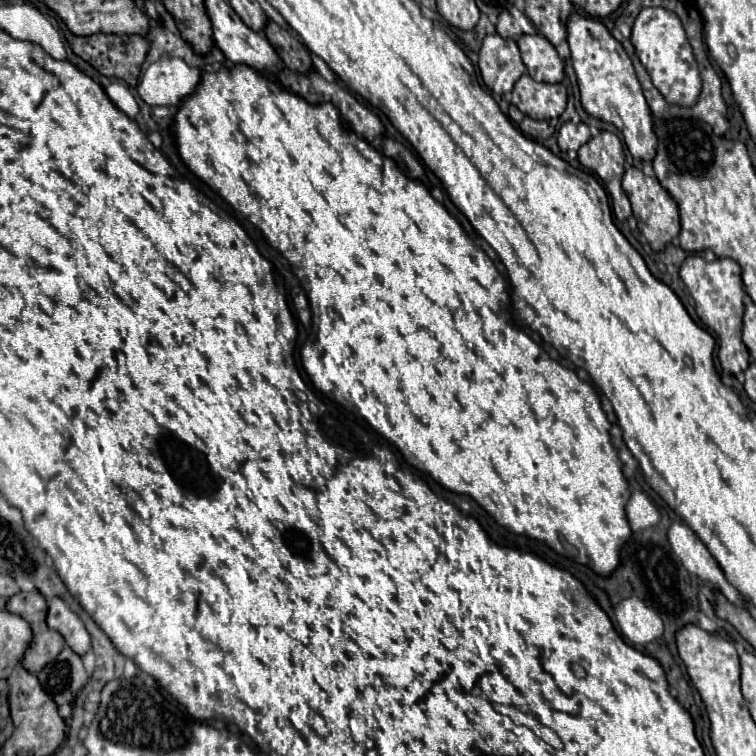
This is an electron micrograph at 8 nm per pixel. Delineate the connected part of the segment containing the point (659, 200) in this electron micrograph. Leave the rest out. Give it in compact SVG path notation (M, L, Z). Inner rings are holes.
M628 167L624 171L624 179L622 179L622 189L628 195L630 203L632 203L632 213L638 221L638 229L642 231L642 235L648 239L650 247L654 251L664 249L670 241L674 241L680 233L680 215L678 215L678 205L676 201L668 195L666 189L662 189L662 185L658 183L658 179L644 175L638 167Z

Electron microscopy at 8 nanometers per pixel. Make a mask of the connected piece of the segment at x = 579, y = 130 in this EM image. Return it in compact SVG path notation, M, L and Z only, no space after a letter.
M564 123L558 131L558 147L562 151L576 151L590 139L590 131L586 123Z

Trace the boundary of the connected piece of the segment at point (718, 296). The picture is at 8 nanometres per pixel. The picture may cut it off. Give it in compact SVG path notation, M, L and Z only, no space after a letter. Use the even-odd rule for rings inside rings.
M690 255L684 265L680 267L680 279L684 281L686 289L690 291L696 303L698 319L718 335L720 349L718 359L724 373L738 375L746 371L750 353L742 343L742 315L744 315L744 285L740 279L740 267L732 259L716 259L712 263L704 261L700 255Z

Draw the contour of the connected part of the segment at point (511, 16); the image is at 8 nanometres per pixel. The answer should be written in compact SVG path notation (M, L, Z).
M510 7L504 9L498 15L498 23L496 23L496 33L500 31L500 35L504 39L518 39L524 33L534 33L534 25L530 23L530 19L518 9L518 7Z

